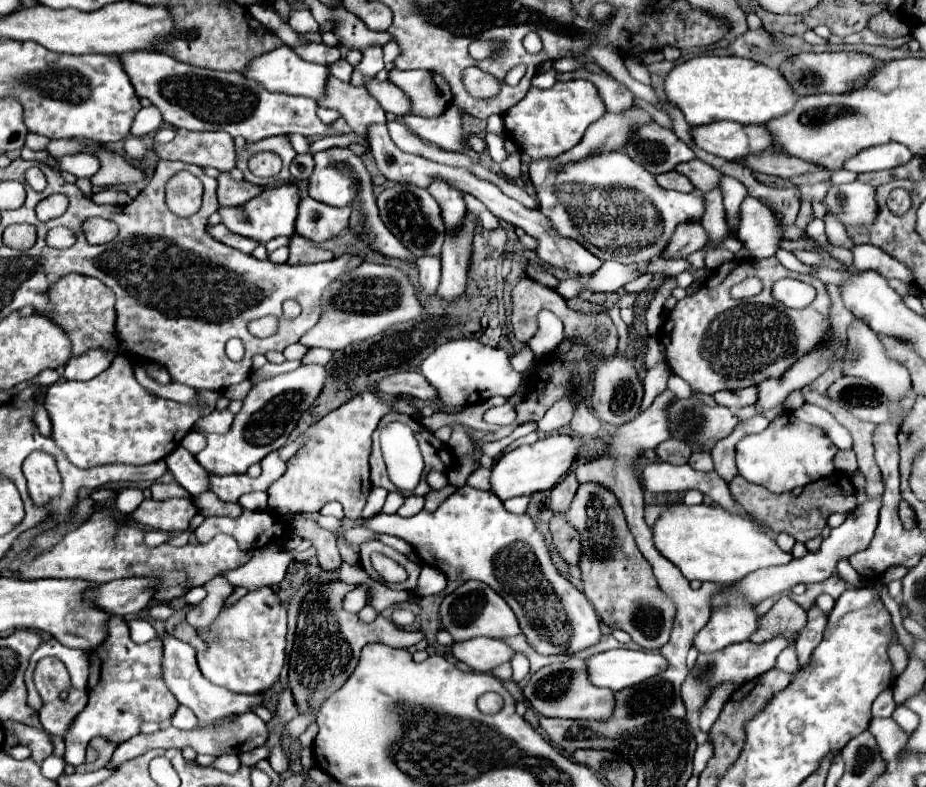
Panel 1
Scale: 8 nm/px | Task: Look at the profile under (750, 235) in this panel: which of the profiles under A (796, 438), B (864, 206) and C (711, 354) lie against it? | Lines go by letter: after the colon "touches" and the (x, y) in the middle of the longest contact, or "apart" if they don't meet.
A: apart
B: apart
C: touches (762, 258)

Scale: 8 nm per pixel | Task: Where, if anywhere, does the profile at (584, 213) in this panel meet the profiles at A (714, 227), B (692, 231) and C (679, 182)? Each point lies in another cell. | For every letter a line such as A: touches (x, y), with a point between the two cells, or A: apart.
A: touches (703, 206)
B: touches (675, 231)
C: touches (672, 189)

